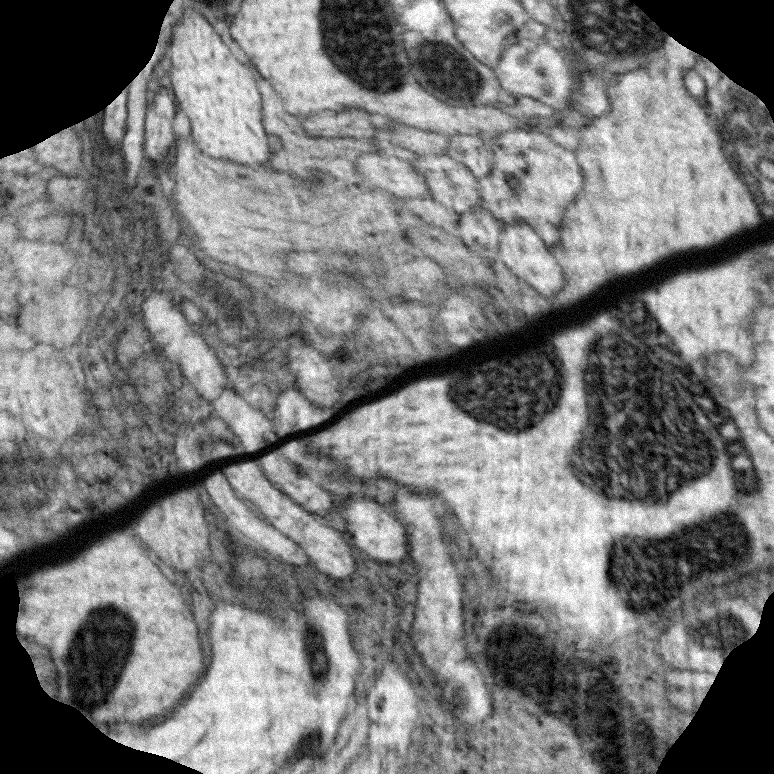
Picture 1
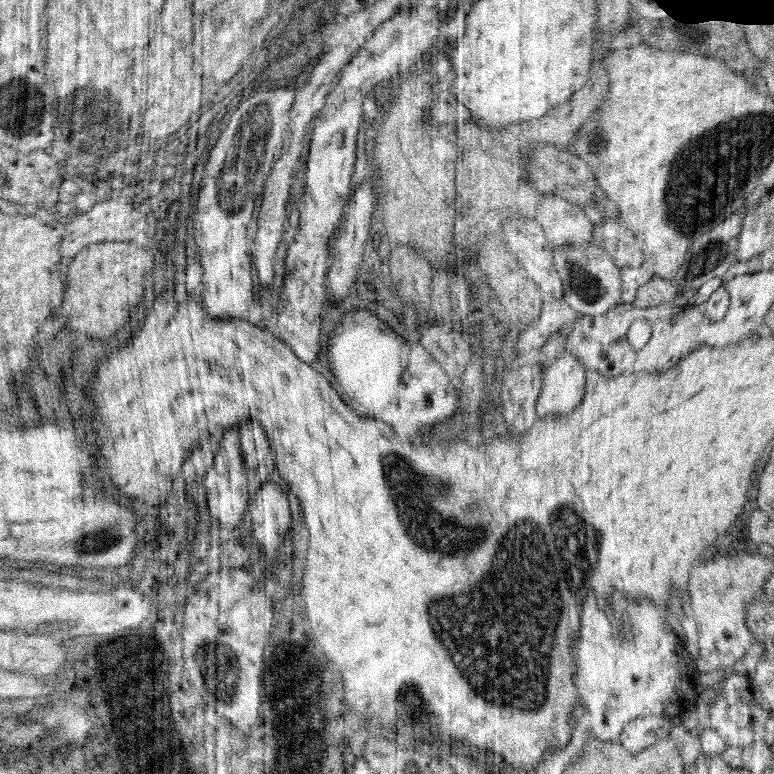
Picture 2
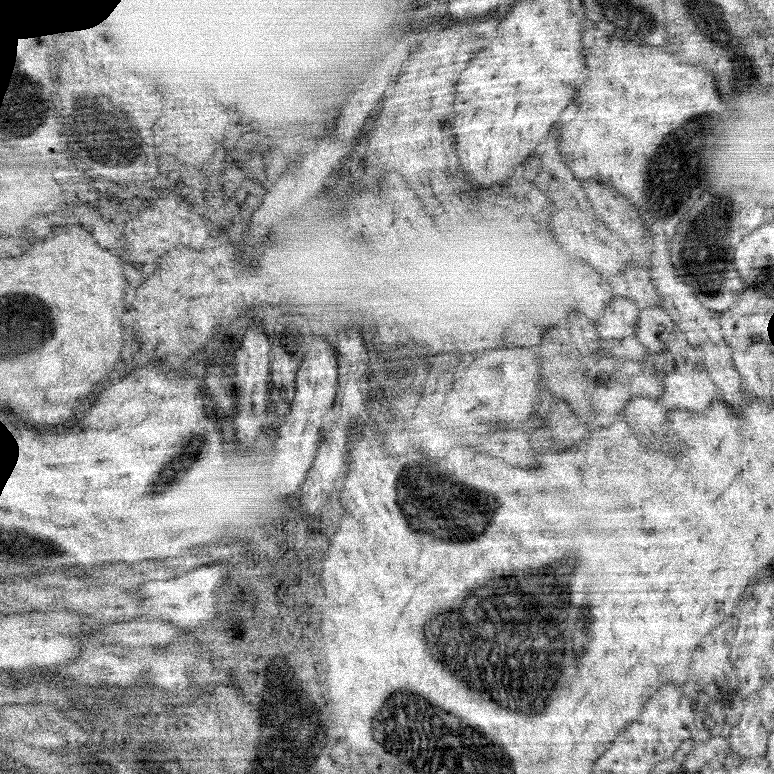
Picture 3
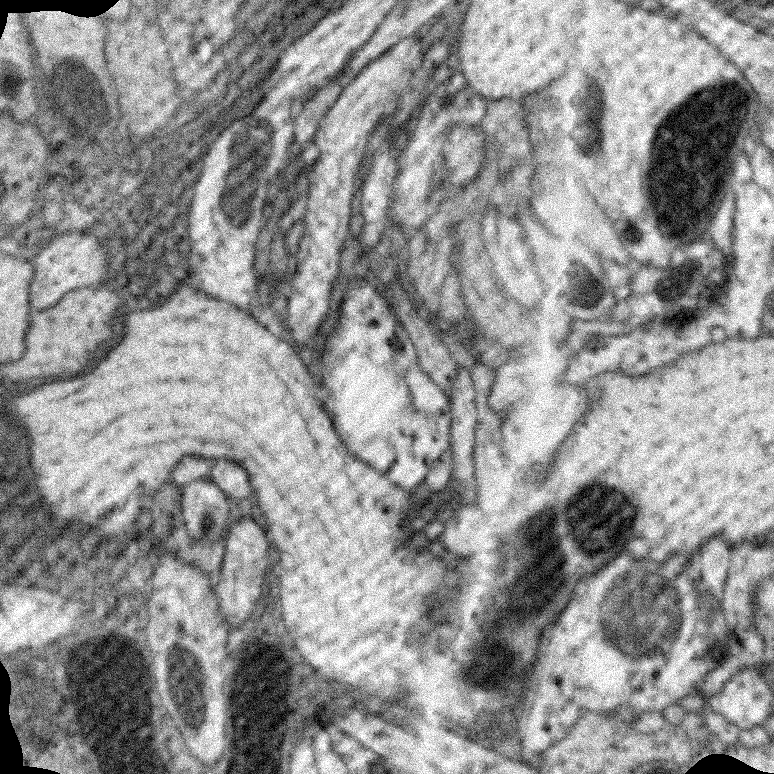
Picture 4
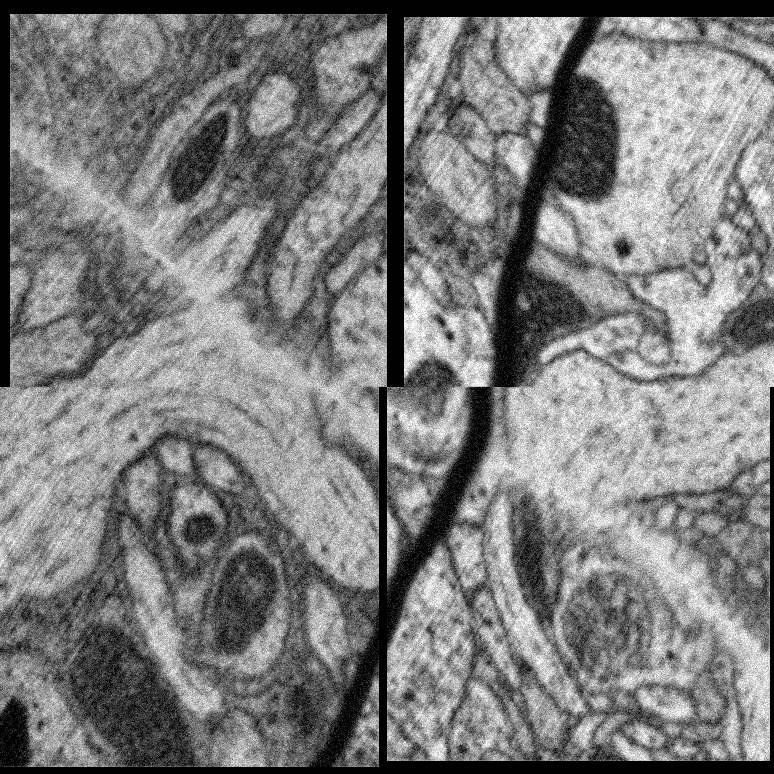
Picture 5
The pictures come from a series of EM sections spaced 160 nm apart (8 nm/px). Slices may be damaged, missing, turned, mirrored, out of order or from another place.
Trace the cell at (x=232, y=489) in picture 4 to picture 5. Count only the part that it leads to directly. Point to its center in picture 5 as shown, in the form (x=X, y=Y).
(x=220, y=471)

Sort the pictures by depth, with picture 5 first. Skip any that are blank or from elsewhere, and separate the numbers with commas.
5, 4, 2, 1, 3

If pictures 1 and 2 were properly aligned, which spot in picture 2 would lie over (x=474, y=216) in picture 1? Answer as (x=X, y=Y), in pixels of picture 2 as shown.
(x=586, y=317)

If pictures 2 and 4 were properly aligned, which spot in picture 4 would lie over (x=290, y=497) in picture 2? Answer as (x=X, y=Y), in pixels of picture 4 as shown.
(x=279, y=515)

